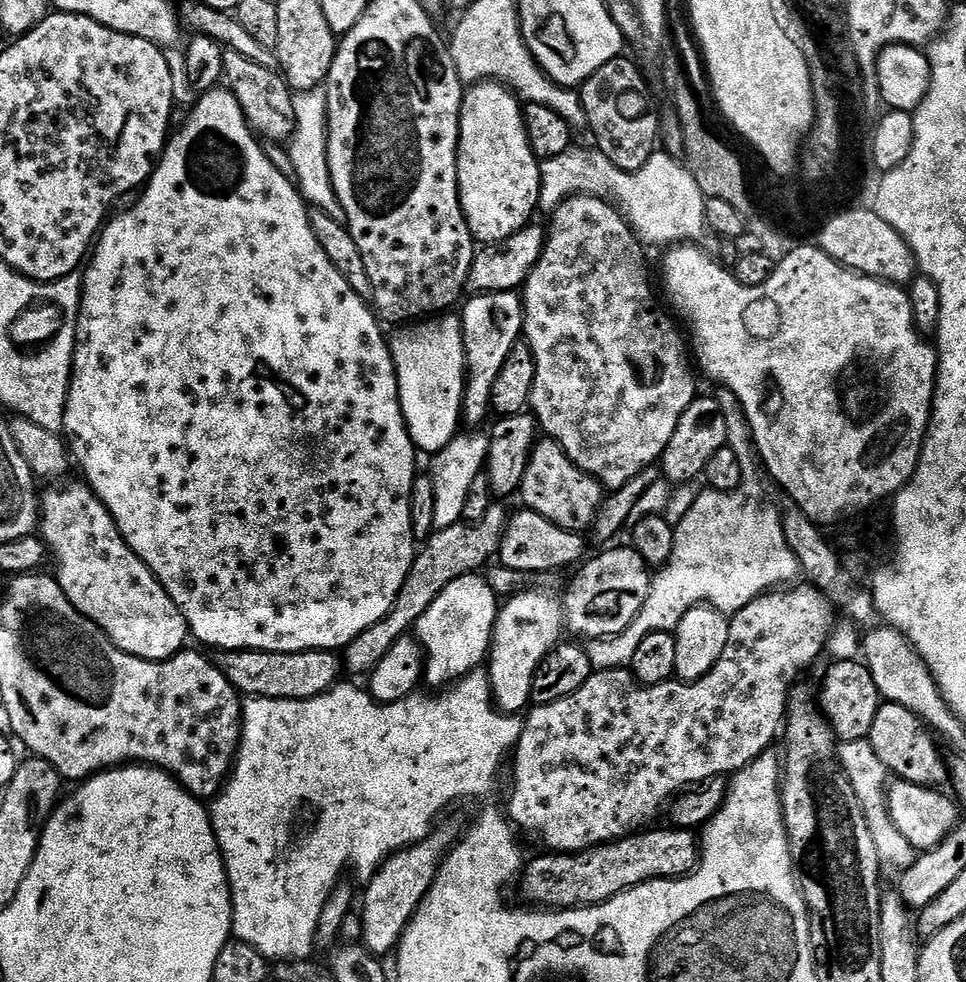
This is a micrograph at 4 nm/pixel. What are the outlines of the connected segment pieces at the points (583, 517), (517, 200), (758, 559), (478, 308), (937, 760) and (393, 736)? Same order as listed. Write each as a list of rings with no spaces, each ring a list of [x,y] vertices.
[[[547,438],[537,439],[532,448],[526,474],[520,483],[519,499],[524,499],[523,507],[529,512],[542,514],[554,526],[581,534],[587,533],[596,522],[600,506],[606,499],[606,489],[586,474],[569,458],[566,450],[558,442]]]
[[[494,80],[473,84],[464,93],[460,111],[460,145],[456,151],[460,208],[477,245],[497,244],[525,228],[537,215],[540,203],[540,161],[530,146],[524,125],[524,110],[515,92]]]
[[[752,478],[745,479],[736,492],[701,491],[690,514],[686,514],[686,518],[682,518],[682,522],[675,525],[675,529],[672,556],[668,563],[653,575],[650,594],[634,622],[630,622],[630,626],[626,626],[622,634],[591,641],[593,669],[605,672],[611,668],[628,668],[634,658],[634,650],[638,650],[638,645],[641,644],[642,638],[646,638],[646,634],[675,633],[678,622],[682,622],[685,614],[700,604],[716,608],[731,618],[738,610],[742,610],[742,606],[750,606],[754,598],[764,595],[769,590],[791,585],[801,575],[796,555],[786,542],[781,509],[776,509],[775,502],[768,500],[763,486]]]
[[[516,290],[511,292],[481,292],[469,295],[463,301],[463,308],[464,312],[461,311],[459,313],[460,325],[464,331],[464,366],[466,369],[462,420],[465,425],[480,426],[480,423],[487,416],[490,416],[494,378],[498,378],[498,373],[502,371],[502,362],[506,362],[506,357],[509,356],[510,350],[514,350],[514,346],[521,343],[524,331],[524,302],[521,293]]]
[[[887,702],[881,703],[878,714],[874,714],[874,726],[870,726],[870,734],[866,738],[867,747],[878,754],[882,766],[893,777],[911,784],[921,784],[924,788],[939,789],[949,783],[950,768],[946,760],[944,764],[944,756],[936,742],[938,743],[937,737],[929,726],[910,710],[906,710],[906,706]]]
[[[484,670],[466,674],[455,684],[432,694],[436,696],[413,694],[393,704],[379,704],[363,687],[355,688],[352,684],[344,683],[337,683],[329,692],[309,700],[275,700],[265,696],[245,699],[242,704],[240,746],[236,749],[232,771],[221,788],[218,799],[210,808],[212,829],[224,859],[224,869],[232,891],[232,936],[254,946],[272,962],[306,960],[313,955],[316,923],[322,914],[322,906],[326,906],[329,894],[341,883],[343,876],[340,875],[347,870],[348,864],[356,868],[358,875],[371,878],[392,853],[401,852],[404,848],[411,848],[425,840],[433,831],[432,823],[455,800],[472,800],[475,796],[490,795],[504,755],[507,752],[509,755],[515,749],[524,729],[523,715],[501,712],[496,707],[492,699],[492,683]]]

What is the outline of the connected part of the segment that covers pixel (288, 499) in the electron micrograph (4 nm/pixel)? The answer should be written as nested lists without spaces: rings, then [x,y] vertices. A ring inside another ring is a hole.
[[[217,86],[211,92],[203,93],[199,99],[200,101],[193,106],[188,121],[180,129],[177,127],[171,133],[168,143],[164,145],[164,155],[160,157],[156,165],[156,171],[152,173],[139,195],[135,197],[137,198],[136,205],[126,209],[121,216],[113,215],[105,223],[95,241],[94,251],[83,269],[80,317],[76,319],[76,353],[72,359],[72,381],[68,387],[68,401],[64,415],[66,443],[75,463],[77,460],[81,470],[84,471],[83,479],[106,506],[106,510],[110,510],[118,530],[124,535],[125,542],[132,547],[134,554],[138,554],[138,558],[142,558],[142,562],[146,562],[148,569],[160,579],[160,584],[166,590],[166,594],[170,594],[174,606],[178,606],[182,618],[186,618],[188,631],[193,641],[201,640],[202,643],[209,644],[212,650],[222,652],[344,650],[347,649],[351,640],[358,638],[358,634],[362,634],[367,628],[378,623],[396,605],[402,586],[408,575],[412,573],[412,563],[416,561],[418,555],[418,541],[416,535],[412,533],[410,522],[410,494],[412,483],[416,481],[418,475],[418,469],[416,469],[418,449],[410,438],[402,414],[396,367],[392,361],[389,341],[380,333],[379,326],[381,325],[378,323],[375,311],[351,289],[347,279],[335,268],[334,262],[326,258],[326,250],[318,246],[318,238],[314,238],[314,230],[308,221],[310,208],[301,196],[299,187],[291,179],[288,181],[280,173],[279,166],[264,153],[263,146],[265,145],[249,128],[248,121],[244,119],[242,106],[238,106],[238,98],[234,98],[232,91],[227,87]]]

